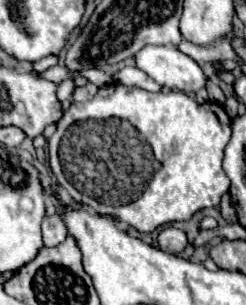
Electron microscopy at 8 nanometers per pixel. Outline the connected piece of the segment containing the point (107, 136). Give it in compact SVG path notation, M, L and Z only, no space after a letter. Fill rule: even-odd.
M108 85L98 89L94 99L70 105L70 109L60 119L56 133L47 141L47 155L52 173L76 203L92 207L98 215L112 215L136 231L152 233L166 223L188 221L200 209L220 205L222 195L230 189L230 179L222 169L228 141L230 117L218 103L208 101L198 105L192 97L175 89L168 93L152 93L138 87ZM154 157L160 163L158 169L152 167Z

